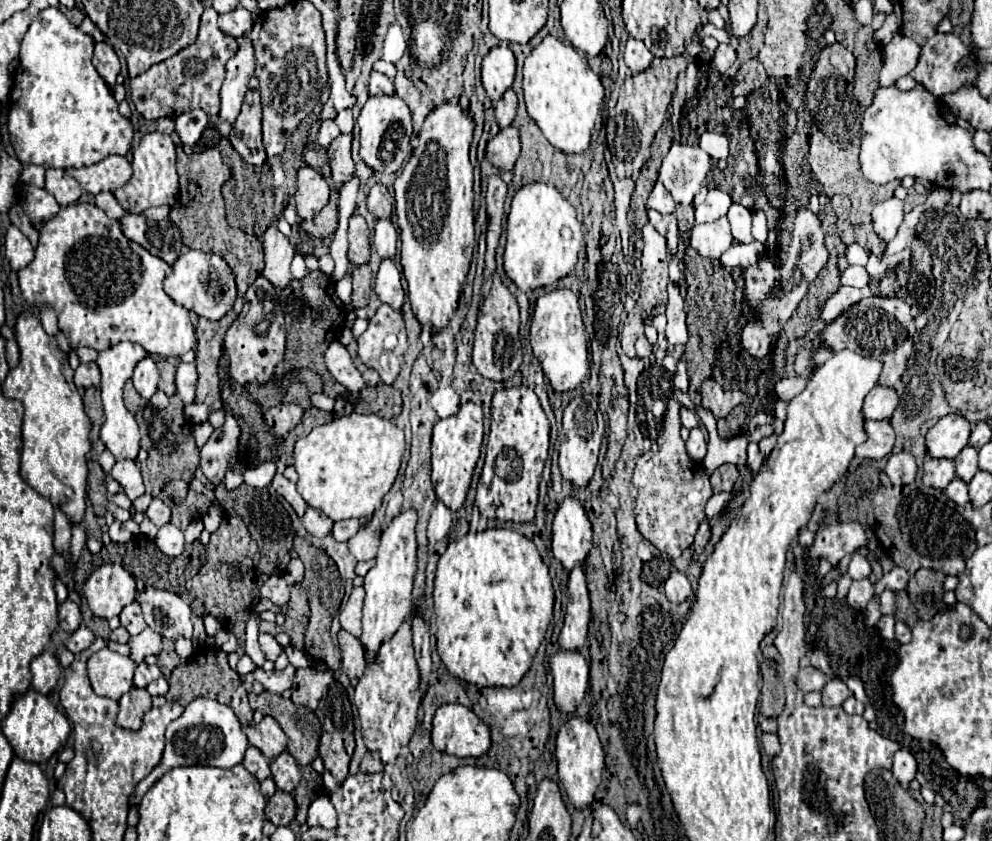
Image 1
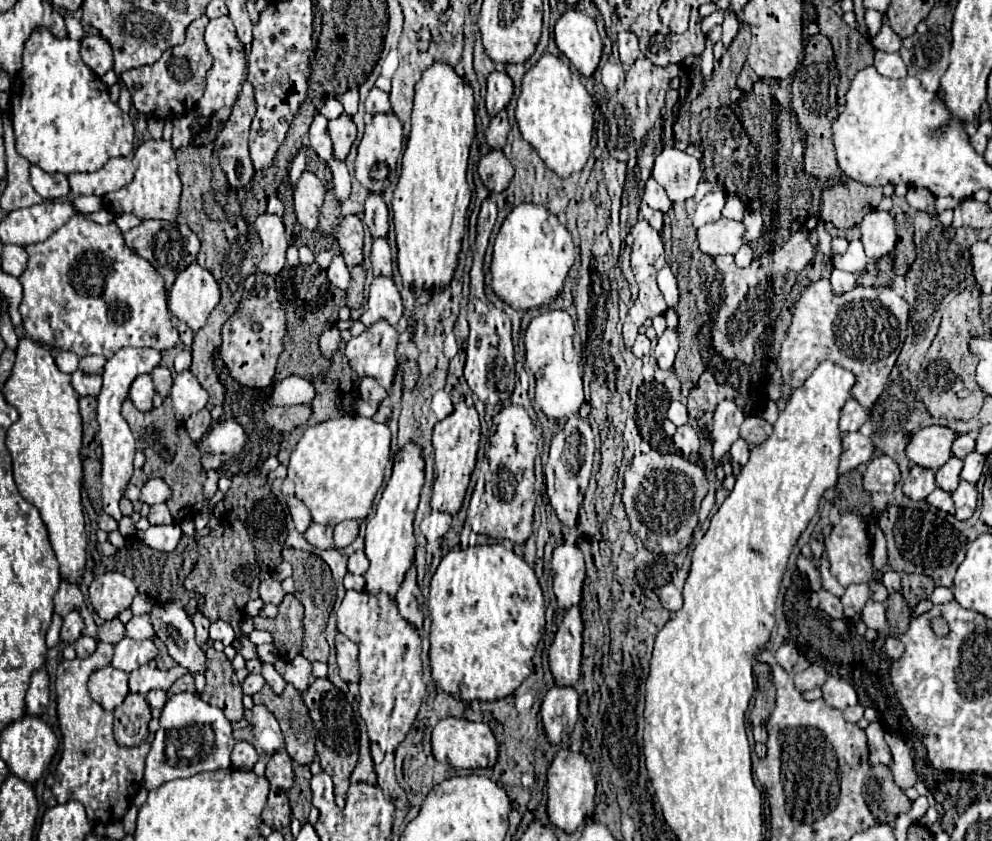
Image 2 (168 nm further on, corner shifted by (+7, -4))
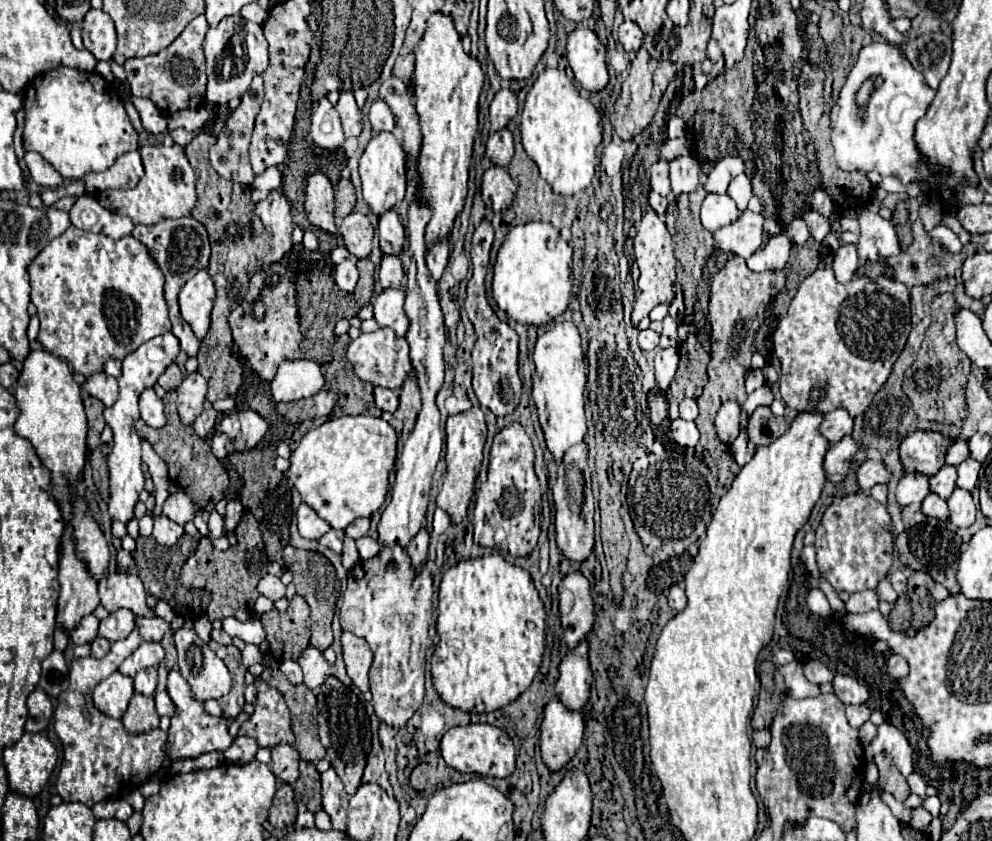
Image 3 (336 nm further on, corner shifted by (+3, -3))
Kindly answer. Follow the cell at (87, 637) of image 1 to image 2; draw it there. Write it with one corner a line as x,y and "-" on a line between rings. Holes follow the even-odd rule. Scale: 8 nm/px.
82,635
76,643
74,643
74,647
76,647
76,655
80,657
80,659
84,659
84,657
90,657
94,651
96,651
96,639
94,637
90,637
90,635

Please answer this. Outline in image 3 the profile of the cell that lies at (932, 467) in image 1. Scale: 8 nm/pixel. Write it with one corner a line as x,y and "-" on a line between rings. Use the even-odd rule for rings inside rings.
922,472
904,474
904,478
898,482
898,488
896,488
896,500
902,506
908,506
912,502
922,502
930,494
928,480
930,478
924,476

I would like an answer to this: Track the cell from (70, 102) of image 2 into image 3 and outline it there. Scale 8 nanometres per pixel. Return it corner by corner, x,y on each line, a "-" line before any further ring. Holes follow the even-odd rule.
56,66
30,82
34,98
28,100
24,118
24,150
38,152
46,162
50,162
64,178
80,180
88,172
102,172
114,164
114,160
130,150
138,148
138,134
132,128
124,104
98,74
88,74
68,66

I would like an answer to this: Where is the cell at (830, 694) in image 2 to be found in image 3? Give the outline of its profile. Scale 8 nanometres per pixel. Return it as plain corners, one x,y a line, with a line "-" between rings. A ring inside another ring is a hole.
836,674
834,676
834,694
848,706
848,704
864,704
868,700
868,690
858,684
856,678
844,676
844,674

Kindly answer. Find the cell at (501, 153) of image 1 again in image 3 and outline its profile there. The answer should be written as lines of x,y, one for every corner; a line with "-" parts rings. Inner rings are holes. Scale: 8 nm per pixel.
490,166
482,176
482,200
490,210
506,210
512,204
516,184
504,166

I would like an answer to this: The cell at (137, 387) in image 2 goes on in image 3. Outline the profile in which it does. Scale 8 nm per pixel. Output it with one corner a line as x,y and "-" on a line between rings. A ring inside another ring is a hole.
146,388
140,394
140,416
152,428
160,428
166,422
164,410
162,410
162,400
156,396
154,388

